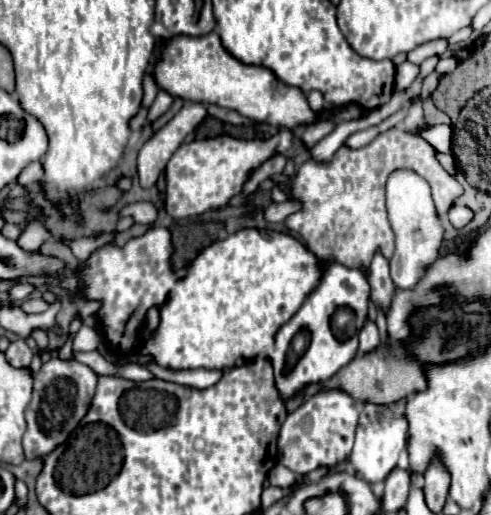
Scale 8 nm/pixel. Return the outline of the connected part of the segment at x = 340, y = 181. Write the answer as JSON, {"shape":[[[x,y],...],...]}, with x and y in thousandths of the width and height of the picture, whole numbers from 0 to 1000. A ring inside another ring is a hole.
{"shape":[[[796,249],[739,287],[719,291],[695,283],[666,318],[629,311],[605,330],[593,353],[593,381],[617,392],[617,408],[593,416],[580,439],[605,450],[642,497],[658,505],[678,501],[711,520],[731,520],[735,513],[752,517],[768,478],[788,501],[796,501],[804,454],[796,454],[784,408],[784,350],[796,330],[837,326],[870,346],[894,416],[906,416],[943,375],[941,361],[898,326],[882,299],[886,287],[866,272],[821,256],[817,249]]]}

